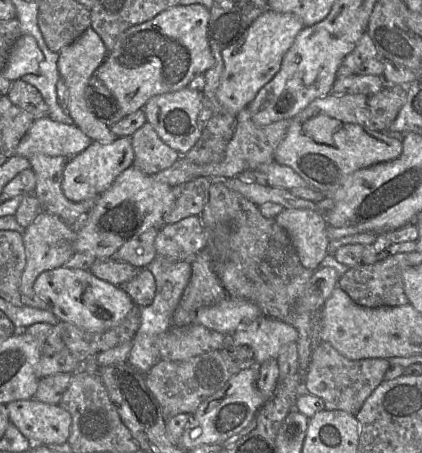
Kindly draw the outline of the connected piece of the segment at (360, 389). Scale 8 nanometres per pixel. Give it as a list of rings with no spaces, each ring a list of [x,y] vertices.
[[[319,342],[303,376],[303,391],[321,398],[326,410],[341,410],[355,416],[366,399],[382,383],[389,368],[387,359],[349,360],[329,343]]]

